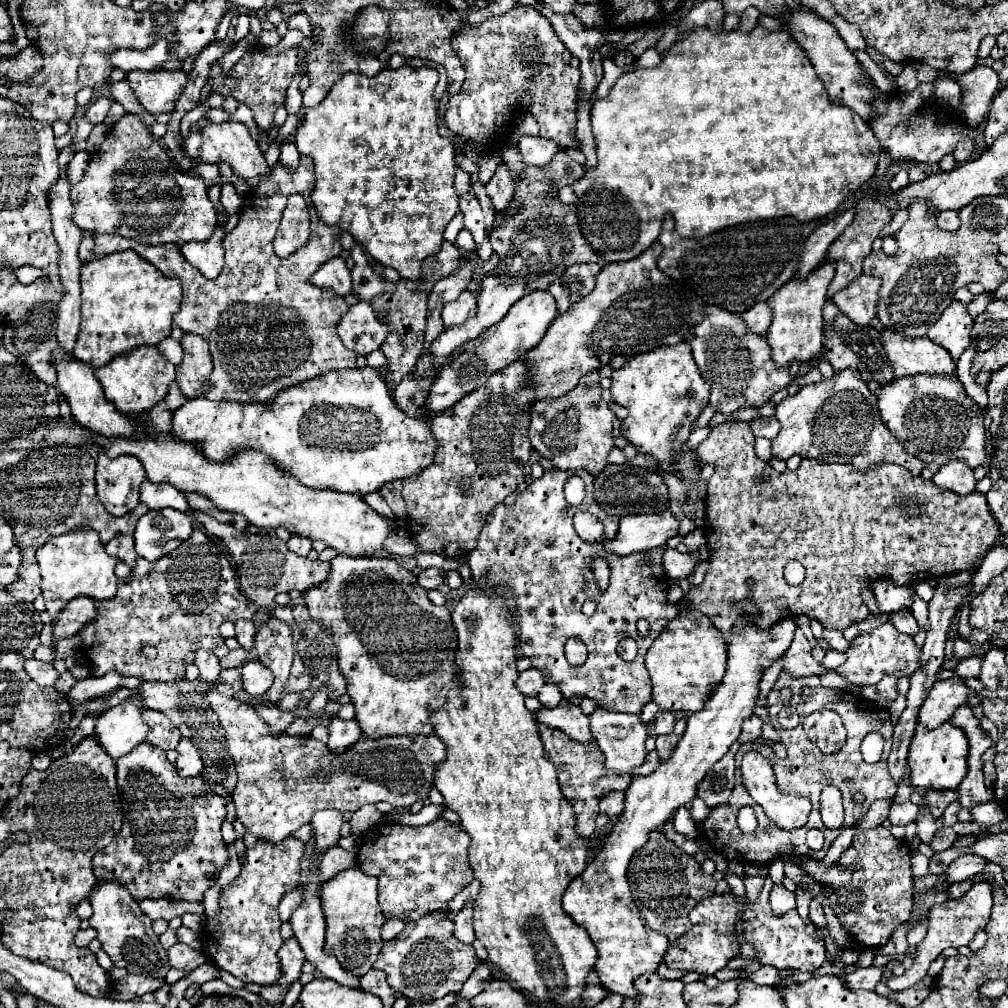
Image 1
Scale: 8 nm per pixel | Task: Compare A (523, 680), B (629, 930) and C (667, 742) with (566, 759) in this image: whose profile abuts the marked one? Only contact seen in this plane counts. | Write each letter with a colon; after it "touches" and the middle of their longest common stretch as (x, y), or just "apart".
A: apart
B: touches (629, 783)
C: apart

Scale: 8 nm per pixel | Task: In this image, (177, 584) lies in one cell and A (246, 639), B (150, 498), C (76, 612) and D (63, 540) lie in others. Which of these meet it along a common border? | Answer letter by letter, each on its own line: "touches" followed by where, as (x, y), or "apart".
A: touches (242, 618)
B: apart
C: touches (93, 620)
D: touches (114, 595)

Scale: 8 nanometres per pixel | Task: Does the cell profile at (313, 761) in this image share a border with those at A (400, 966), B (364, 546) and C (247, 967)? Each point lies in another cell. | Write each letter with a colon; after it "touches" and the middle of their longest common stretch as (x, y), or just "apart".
A: apart
B: apart
C: touches (272, 843)

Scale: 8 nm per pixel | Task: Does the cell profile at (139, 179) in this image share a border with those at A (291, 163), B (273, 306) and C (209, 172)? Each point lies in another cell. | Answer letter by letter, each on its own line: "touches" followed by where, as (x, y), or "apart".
A: apart
B: touches (137, 241)
C: touches (200, 176)

